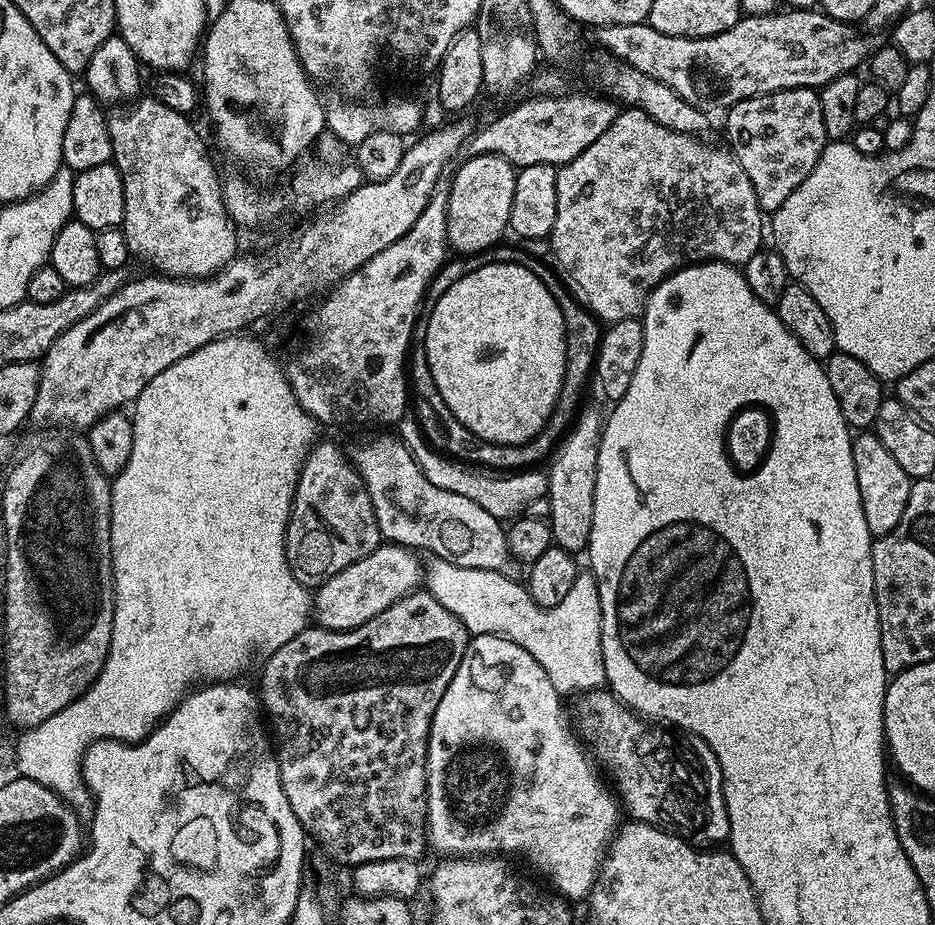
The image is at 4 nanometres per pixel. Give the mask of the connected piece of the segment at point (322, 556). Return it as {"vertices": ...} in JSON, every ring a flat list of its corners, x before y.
{"vertices":[[321,439,312,445,296,483,292,499,292,517,284,550,290,570,298,582,319,586,338,570,346,570,354,562,379,548,382,537,375,521,374,506,363,478,346,455,345,449]]}

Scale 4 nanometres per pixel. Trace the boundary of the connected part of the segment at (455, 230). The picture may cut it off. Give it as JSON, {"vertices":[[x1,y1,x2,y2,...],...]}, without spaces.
{"vertices":[[468,156,447,189,448,247,456,254,484,254,497,247,509,231,517,169,505,156]]}

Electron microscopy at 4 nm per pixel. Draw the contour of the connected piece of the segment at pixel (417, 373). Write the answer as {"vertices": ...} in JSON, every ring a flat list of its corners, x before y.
{"vertices":[[413,331,410,348,411,352,407,357,406,364,410,369,411,387,414,389,415,395,417,392,428,403,429,410,440,419,440,424,444,427,444,436,448,439,449,450,447,449,447,451,457,461,459,461,458,459,469,460,472,463,469,465,483,466,485,469,495,470,500,474,511,474,539,465,541,463,539,460,547,461,555,453,558,445,568,435,578,415,578,402,568,400,568,396,560,396,560,401,556,403,556,408,553,410,551,418,548,419,548,424,533,440,527,440,524,444,495,444,479,440,470,430,466,430,466,426,462,426,462,422,458,422,458,418,454,418,454,414,450,414,446,402,442,402,442,394,438,394,438,386,434,386,434,378,428,369,423,331]]}

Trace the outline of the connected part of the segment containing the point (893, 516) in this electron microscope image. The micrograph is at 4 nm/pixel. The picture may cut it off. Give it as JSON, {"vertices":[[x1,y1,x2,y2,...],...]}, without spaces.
{"vertices":[[864,430,853,439,852,453,854,454,854,470,858,474,858,490,862,494,862,514,866,514,866,526,872,531,873,537,885,536,902,522,902,510,906,510,906,502,910,498,910,490,913,486,912,477,898,466,898,461,890,455,890,450,882,446,882,438,876,436,875,431]]}

